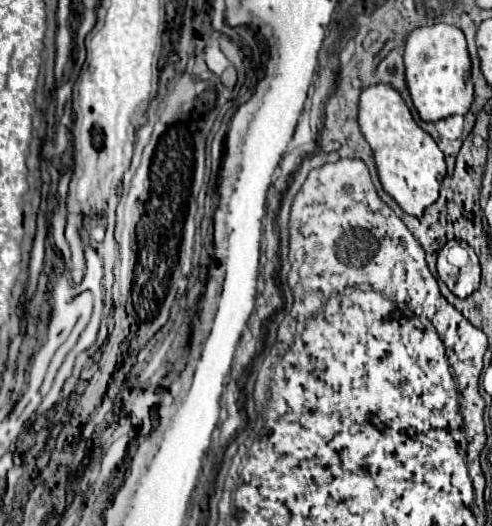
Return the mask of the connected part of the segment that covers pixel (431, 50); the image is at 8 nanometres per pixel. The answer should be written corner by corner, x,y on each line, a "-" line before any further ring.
450,24
422,26
410,32
404,50
406,82
414,106
422,120
436,122
454,114
466,114
474,98
474,84
470,76
470,54
466,48
466,38
460,28

